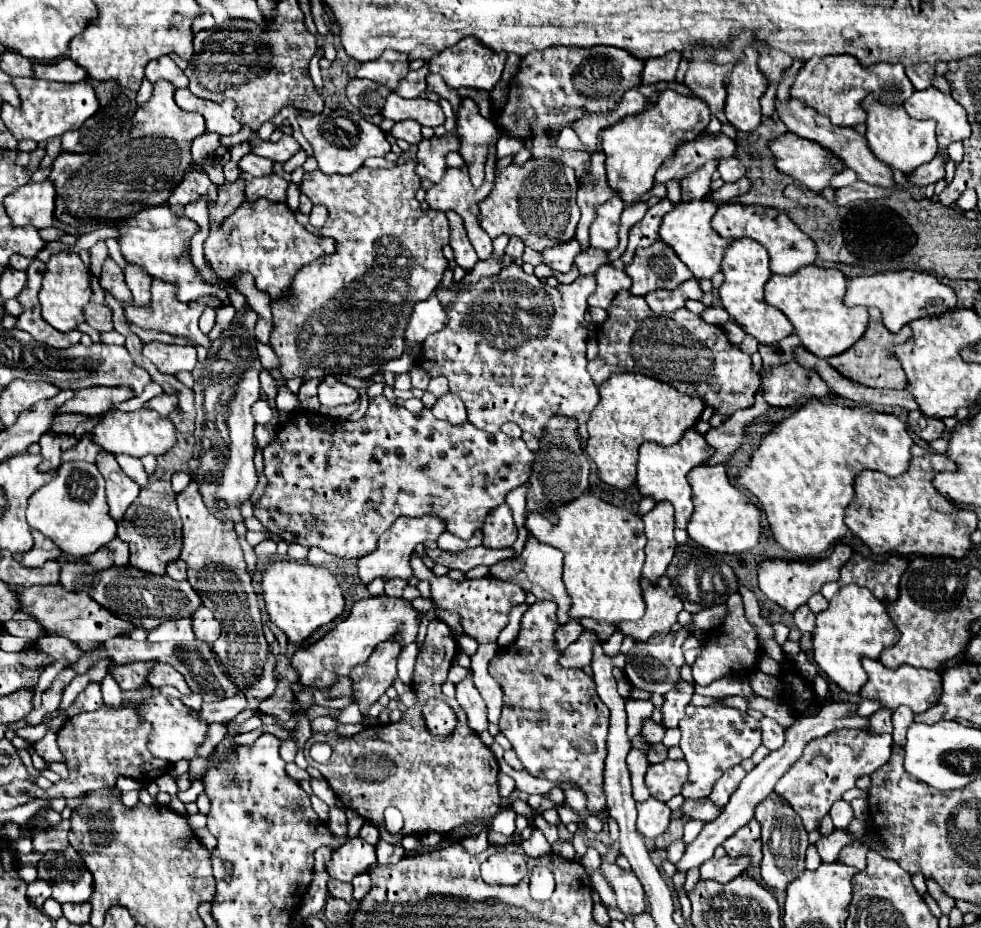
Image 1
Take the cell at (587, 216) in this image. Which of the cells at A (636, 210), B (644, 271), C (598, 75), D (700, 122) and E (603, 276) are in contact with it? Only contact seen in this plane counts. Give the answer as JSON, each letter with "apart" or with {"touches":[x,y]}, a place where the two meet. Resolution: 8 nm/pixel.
{"A":"apart","B":"apart","C":{"touches":[589,170]},"D":{"touches":[605,173]},"E":"apart"}

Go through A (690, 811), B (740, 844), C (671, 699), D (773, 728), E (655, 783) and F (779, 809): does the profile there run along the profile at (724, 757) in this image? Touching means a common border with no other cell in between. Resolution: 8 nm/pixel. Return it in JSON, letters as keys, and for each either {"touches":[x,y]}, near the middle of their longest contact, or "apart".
{"A":{"touches":[696,799]},"B":"apart","C":{"touches":[683,715]},"D":{"touches":[760,731]},"E":{"touches":[688,774]},"F":"apart"}

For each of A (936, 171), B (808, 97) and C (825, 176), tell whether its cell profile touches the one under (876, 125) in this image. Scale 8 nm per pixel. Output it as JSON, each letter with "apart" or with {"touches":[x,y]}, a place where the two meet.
{"A":{"touches":[921,163]},"B":{"touches":[878,101]},"C":"apart"}

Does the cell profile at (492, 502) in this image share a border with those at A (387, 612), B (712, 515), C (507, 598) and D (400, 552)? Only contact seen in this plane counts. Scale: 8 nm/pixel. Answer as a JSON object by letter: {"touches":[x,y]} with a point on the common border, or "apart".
{"A":"apart","B":"apart","C":"apart","D":{"touches":[396,520]}}

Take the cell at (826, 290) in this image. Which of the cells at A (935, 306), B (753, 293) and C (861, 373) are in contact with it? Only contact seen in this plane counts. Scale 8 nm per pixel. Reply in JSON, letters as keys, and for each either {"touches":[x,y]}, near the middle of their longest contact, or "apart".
{"A":{"touches":[856,304]},"B":{"touches":[776,307]},"C":{"touches":[856,340]}}

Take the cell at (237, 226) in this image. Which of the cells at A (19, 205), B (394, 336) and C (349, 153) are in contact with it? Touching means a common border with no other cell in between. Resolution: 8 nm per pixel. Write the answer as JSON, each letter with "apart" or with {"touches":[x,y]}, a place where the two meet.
{"A":"apart","B":{"touches":[309,263]},"C":"apart"}

